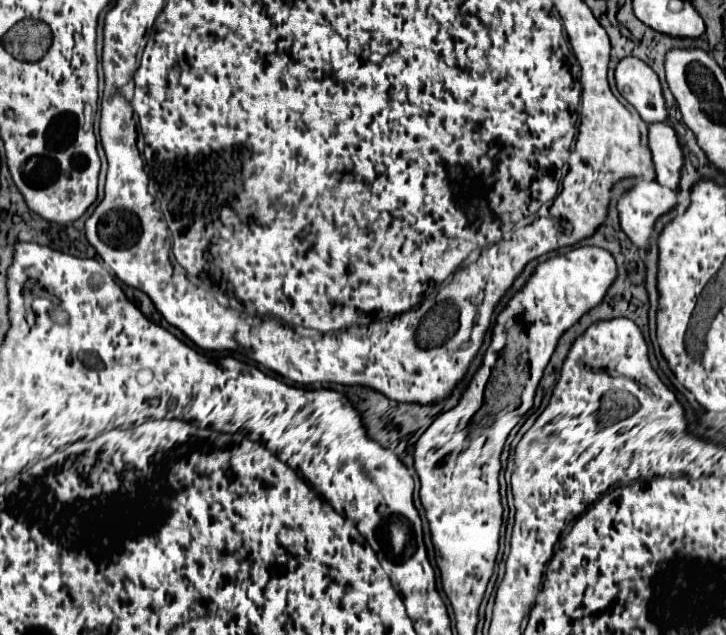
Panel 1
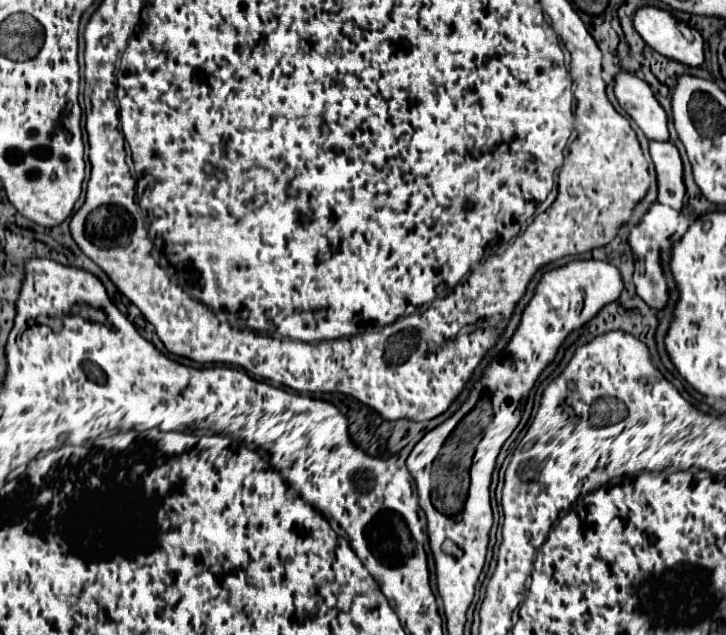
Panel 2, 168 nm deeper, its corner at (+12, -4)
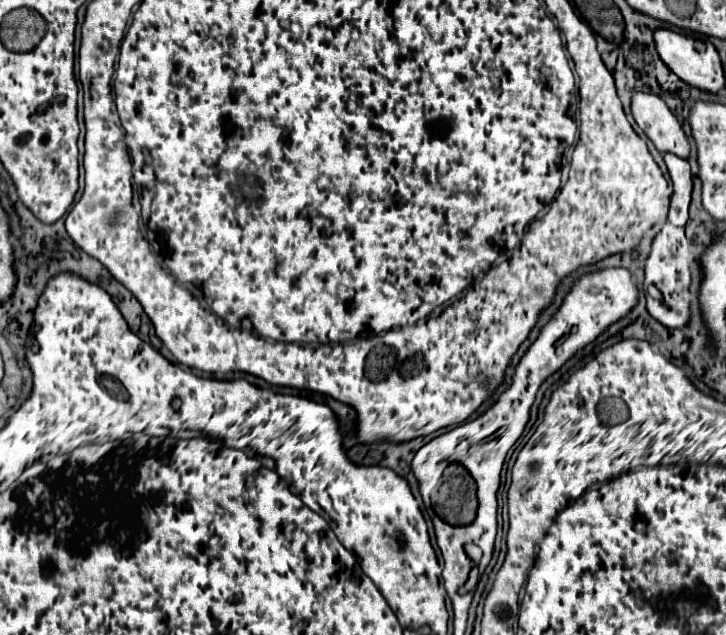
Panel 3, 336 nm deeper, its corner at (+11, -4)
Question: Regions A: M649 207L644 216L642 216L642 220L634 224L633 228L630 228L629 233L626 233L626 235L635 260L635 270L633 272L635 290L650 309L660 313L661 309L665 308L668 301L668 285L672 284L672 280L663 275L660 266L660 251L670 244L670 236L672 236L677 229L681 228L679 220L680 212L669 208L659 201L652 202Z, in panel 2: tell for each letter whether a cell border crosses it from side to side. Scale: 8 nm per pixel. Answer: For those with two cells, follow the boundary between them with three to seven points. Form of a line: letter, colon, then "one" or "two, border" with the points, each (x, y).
A: one

